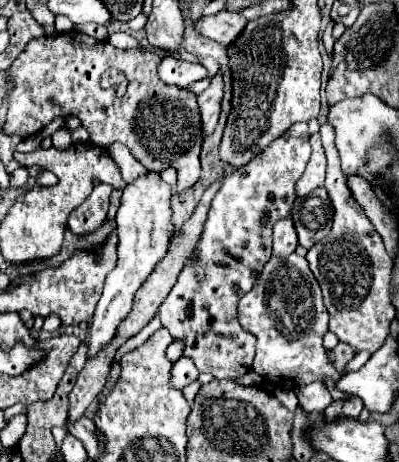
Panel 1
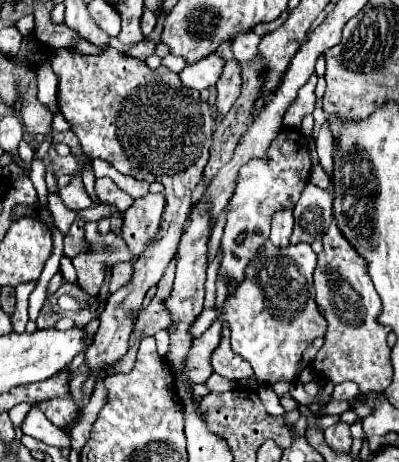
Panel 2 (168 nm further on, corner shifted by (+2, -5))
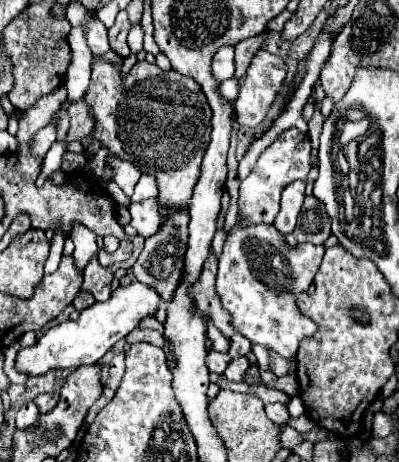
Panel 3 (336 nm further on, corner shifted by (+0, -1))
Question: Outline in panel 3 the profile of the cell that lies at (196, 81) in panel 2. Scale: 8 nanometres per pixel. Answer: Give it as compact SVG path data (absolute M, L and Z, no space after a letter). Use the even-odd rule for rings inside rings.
M227 45L223 49L219 49L219 53L215 53L213 57L213 73L219 81L231 79L235 73L235 61L233 61L233 47Z

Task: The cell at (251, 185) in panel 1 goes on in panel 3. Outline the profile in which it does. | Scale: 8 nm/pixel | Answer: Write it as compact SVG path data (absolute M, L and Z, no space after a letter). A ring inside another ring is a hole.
M297 129L283 131L257 159L251 173L241 181L239 187L239 211L245 215L247 225L253 223L273 223L275 215L279 213L279 199L281 191L297 179L307 179L309 173L309 137Z

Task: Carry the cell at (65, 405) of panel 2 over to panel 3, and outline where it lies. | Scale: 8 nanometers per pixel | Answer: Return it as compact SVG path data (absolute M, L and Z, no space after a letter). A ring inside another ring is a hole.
M43 393L43 395L37 395L35 397L35 405L39 407L39 413L51 411L57 401L59 401L59 395L57 393Z

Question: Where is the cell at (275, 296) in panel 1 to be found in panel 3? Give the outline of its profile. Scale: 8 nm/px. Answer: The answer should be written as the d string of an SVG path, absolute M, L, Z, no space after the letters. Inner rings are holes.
M237 215L235 227L229 231L227 241L223 245L223 253L219 257L219 273L217 273L217 293L221 297L223 307L233 315L233 327L245 335L251 343L265 345L271 351L277 351L285 359L293 359L299 343L315 333L315 323L295 309L295 295L307 291L315 279L315 273L323 261L325 245L305 243L299 247L289 247L283 235L275 229L275 225L243 225L243 217Z

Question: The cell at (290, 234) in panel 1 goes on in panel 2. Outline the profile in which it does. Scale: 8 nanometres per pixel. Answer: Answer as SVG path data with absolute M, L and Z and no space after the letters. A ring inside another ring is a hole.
M283 209L281 213L275 213L273 223L271 223L271 243L277 247L287 247L291 231L293 231L291 209Z

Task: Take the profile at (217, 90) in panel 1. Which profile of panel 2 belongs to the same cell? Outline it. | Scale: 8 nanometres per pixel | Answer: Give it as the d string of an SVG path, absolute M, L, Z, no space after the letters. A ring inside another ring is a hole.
M235 59L227 61L219 81L217 81L217 101L215 101L215 113L219 117L227 115L227 111L233 107L235 99L239 97L241 89L241 75L239 75L239 63Z

